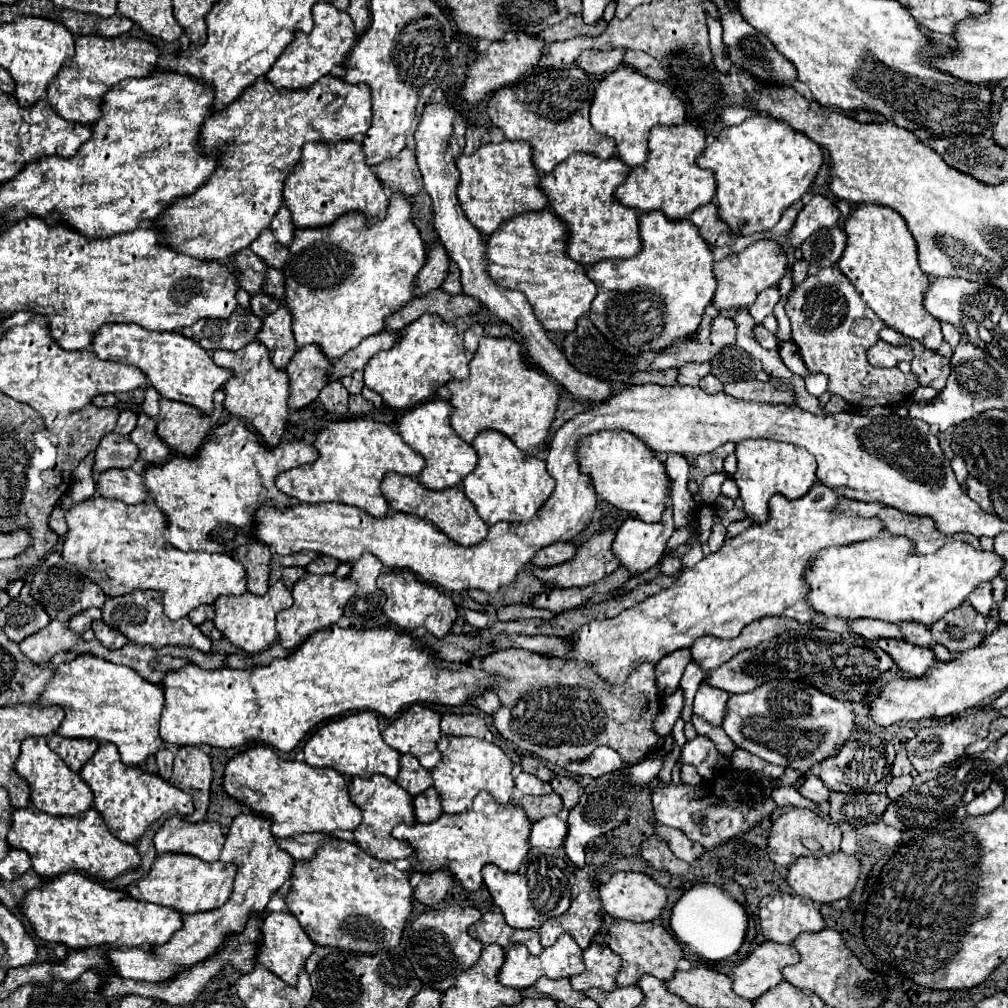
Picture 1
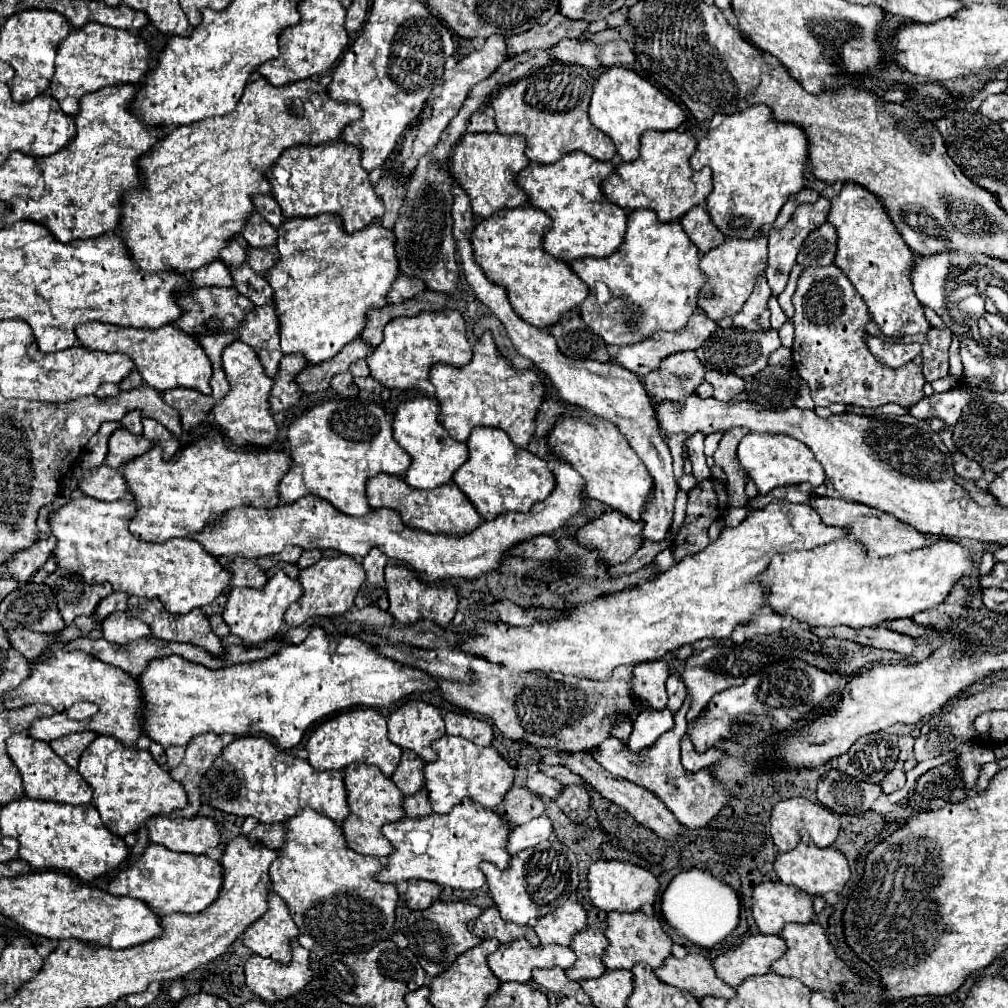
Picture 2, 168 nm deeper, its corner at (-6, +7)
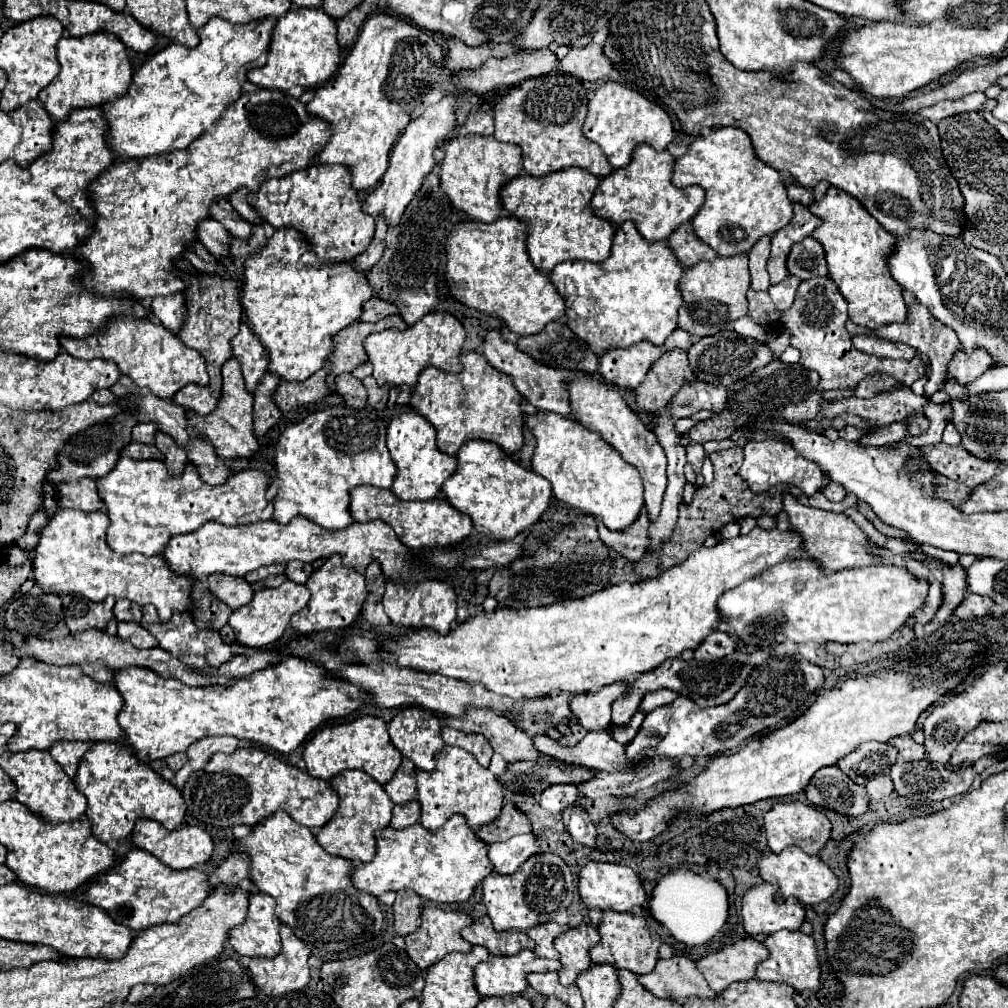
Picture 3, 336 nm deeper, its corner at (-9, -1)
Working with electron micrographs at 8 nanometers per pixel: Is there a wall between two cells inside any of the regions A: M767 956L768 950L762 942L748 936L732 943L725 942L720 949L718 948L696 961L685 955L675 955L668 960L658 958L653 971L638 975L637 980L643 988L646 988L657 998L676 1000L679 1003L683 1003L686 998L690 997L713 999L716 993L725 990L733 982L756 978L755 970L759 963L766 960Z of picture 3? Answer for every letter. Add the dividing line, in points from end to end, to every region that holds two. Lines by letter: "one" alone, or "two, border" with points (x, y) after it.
A: two, border (695, 961), (694, 964), (704, 977), (706, 984), (715, 993)

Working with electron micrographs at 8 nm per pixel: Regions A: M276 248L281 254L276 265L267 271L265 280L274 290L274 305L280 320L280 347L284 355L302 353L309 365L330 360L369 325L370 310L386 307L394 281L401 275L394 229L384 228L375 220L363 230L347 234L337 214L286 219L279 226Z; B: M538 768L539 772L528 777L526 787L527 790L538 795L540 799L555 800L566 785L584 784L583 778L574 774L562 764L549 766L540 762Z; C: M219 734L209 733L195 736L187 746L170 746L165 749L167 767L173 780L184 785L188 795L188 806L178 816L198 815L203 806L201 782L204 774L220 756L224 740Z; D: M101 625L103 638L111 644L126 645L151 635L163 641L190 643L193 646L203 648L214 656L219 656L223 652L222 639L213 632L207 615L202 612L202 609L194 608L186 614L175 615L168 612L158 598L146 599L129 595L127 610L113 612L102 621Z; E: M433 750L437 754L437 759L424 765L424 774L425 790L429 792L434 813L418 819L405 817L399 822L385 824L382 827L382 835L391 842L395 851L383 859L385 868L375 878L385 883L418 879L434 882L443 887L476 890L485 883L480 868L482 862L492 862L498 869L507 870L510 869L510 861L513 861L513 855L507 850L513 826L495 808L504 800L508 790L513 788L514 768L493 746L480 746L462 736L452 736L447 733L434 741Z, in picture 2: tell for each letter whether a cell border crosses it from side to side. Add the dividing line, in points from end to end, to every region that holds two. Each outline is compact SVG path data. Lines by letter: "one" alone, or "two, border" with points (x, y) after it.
A: one
B: two, border (539, 771), (554, 777), (564, 786)
C: two, border (185, 747), (183, 758), (168, 770)
D: two, border (125, 611), (131, 616), (140, 619), (149, 628), (151, 634)
E: two, border (494, 810), (485, 807), (471, 797), (464, 797), (446, 813), (434, 813)

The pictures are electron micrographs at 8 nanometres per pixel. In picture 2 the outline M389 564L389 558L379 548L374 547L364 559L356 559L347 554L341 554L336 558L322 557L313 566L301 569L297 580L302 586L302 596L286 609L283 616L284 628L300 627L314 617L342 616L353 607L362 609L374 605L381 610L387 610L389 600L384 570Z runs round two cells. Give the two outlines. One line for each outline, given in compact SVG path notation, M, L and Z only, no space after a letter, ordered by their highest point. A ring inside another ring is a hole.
M374 547L361 559L361 564L365 571L365 580L357 592L355 608L362 609L374 605L381 610L387 610L389 600L384 570L386 565L391 564L389 558L379 548Z
M341 554L336 558L322 557L313 566L301 569L297 580L302 586L302 596L286 609L283 616L286 629L300 627L314 617L332 618L342 616L345 612L350 611L355 607L357 592L365 580L365 571L361 559Z

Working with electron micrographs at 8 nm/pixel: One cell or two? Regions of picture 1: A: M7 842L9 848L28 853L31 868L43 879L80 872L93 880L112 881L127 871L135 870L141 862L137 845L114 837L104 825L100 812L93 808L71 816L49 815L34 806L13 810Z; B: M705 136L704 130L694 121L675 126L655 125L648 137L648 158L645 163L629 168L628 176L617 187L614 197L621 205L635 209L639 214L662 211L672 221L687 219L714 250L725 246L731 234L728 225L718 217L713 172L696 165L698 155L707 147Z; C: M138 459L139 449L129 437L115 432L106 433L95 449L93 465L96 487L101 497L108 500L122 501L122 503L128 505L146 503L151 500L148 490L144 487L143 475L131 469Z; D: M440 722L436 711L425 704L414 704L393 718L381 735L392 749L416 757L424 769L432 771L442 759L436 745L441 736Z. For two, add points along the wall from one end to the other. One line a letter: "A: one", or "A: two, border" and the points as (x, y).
A: one
B: two, border (713, 201), (701, 204), (687, 218)
C: two, border (130, 468), (108, 468), (95, 476)
D: one

